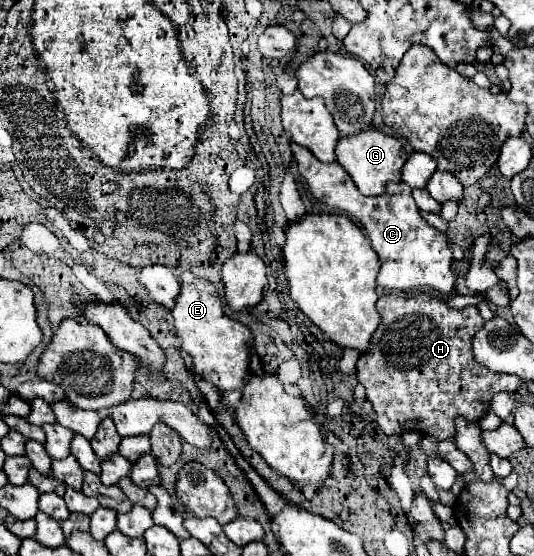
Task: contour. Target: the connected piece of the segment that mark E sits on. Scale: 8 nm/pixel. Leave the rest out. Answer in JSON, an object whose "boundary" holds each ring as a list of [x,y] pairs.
{"boundary":[[[184,271],[180,281],[182,287],[170,315],[174,319],[178,337],[182,339],[182,349],[194,359],[194,373],[218,389],[242,389],[250,377],[250,329],[224,313],[216,287],[210,281],[198,279],[190,271]]]}

